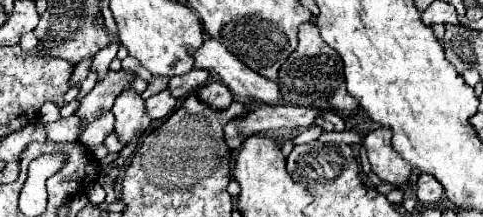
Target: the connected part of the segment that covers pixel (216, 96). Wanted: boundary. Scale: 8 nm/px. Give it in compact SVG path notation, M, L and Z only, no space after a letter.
M213 82L213 84L207 84L205 88L199 88L195 96L213 110L227 110L233 102L229 88L221 82Z

